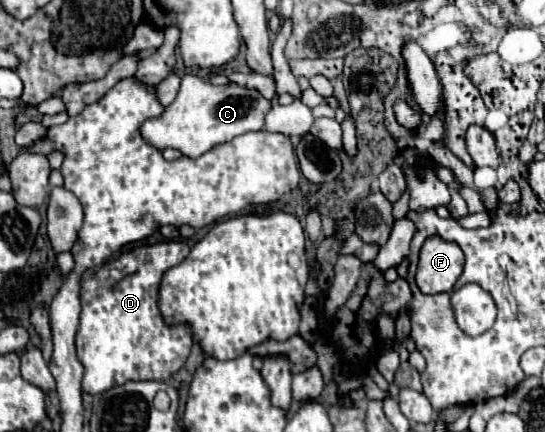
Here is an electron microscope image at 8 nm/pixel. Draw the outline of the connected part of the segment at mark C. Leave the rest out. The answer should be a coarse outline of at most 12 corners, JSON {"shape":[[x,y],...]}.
{"shape":[[186,74],[140,134],[198,158],[264,130],[270,100]]}

